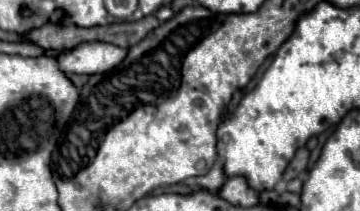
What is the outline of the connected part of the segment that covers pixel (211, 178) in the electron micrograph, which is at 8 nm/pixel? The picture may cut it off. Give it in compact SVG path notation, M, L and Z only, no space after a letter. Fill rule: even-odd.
M217 161L207 175L197 177L197 183L199 183L201 187L209 189L211 193L215 193L215 191L225 183L225 177L223 177L223 171L221 171L221 161Z

